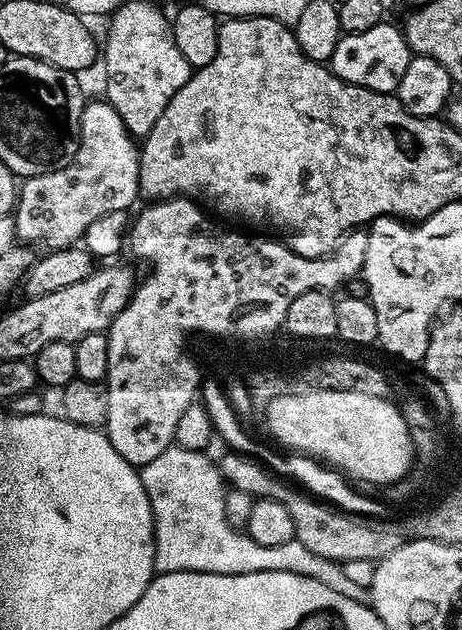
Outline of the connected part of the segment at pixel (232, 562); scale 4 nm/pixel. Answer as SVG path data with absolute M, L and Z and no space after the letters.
M170 447L163 455L155 455L151 463L140 466L139 476L147 491L147 499L153 512L153 534L155 535L155 563L157 573L174 573L175 571L195 571L196 573L218 573L219 575L247 575L255 571L287 571L295 575L307 575L311 579L319 579L323 587L331 587L331 591L339 591L339 595L347 595L347 599L355 599L359 603L369 605L371 601L370 586L355 583L347 575L344 564L331 559L323 559L323 555L315 555L303 547L296 539L287 543L279 543L279 547L263 547L263 543L255 543L248 532L235 528L227 519L225 494L227 486L220 468L199 449L182 449Z

